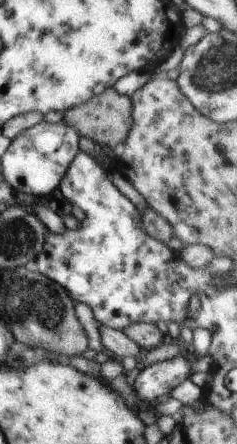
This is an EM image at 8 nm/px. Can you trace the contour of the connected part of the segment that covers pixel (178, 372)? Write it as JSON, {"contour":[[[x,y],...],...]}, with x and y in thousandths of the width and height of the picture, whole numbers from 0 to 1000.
{"contour":[[[755,797],[722,811],[662,815],[629,829],[595,827],[595,838],[561,865],[561,878],[582,901],[646,910],[709,894],[722,878],[797,851],[797,842],[806,842],[806,815]]]}

